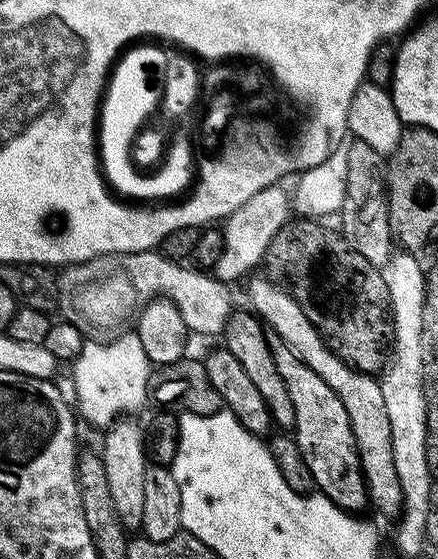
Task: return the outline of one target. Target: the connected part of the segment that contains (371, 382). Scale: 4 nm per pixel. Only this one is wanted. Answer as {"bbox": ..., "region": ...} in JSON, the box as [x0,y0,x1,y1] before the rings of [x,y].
{"bbox":[247,275,404,517],"region":[[[253,275],[247,281],[251,311],[255,312],[271,331],[276,332],[278,338],[282,338],[286,346],[290,346],[290,350],[294,350],[294,354],[298,354],[298,358],[302,358],[302,362],[310,366],[310,370],[316,371],[326,381],[326,386],[330,386],[330,390],[338,394],[338,398],[342,398],[342,406],[346,406],[346,414],[350,414],[350,426],[354,430],[371,507],[376,507],[384,516],[399,517],[404,506],[404,494],[398,480],[398,470],[394,470],[390,418],[386,418],[386,402],[382,399],[379,379],[342,362],[342,358],[338,358],[338,354],[330,350],[312,319],[304,313],[304,304],[297,300],[283,283],[275,279],[267,280],[260,275]]]}

